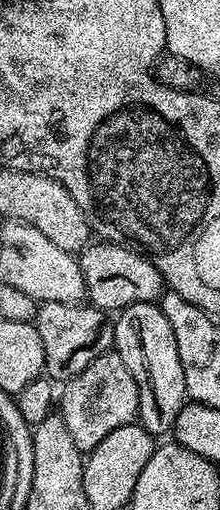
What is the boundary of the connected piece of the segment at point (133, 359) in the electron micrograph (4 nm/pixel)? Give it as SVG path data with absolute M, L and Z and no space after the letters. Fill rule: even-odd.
M136 303L130 307L123 307L116 312L113 319L113 347L117 354L123 357L123 365L134 370L133 376L139 389L137 419L141 426L147 428L155 437L168 436L175 425L175 417L179 417L187 402L183 381L183 361L179 361L179 345L175 345L175 329L171 329L171 321L161 312L157 303Z

